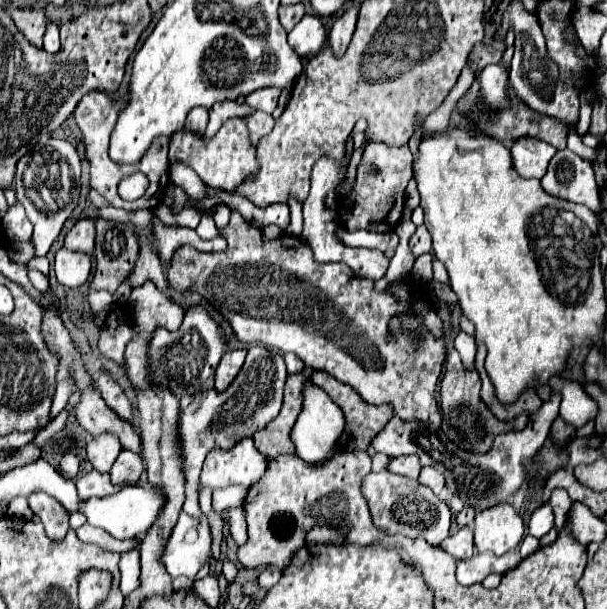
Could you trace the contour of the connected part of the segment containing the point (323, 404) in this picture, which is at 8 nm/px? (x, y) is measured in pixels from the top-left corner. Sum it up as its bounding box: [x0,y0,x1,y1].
[283,354,345,462]

